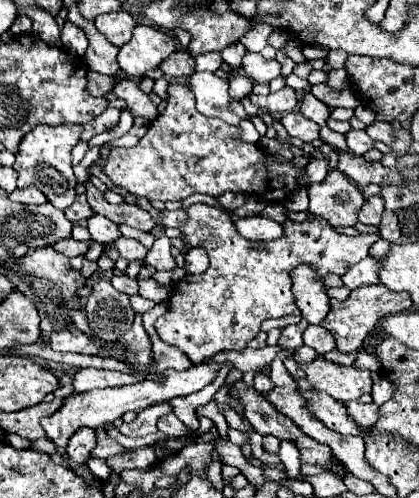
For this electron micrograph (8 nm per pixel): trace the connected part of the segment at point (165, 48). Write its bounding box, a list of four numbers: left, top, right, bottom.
[118,26,178,78]

